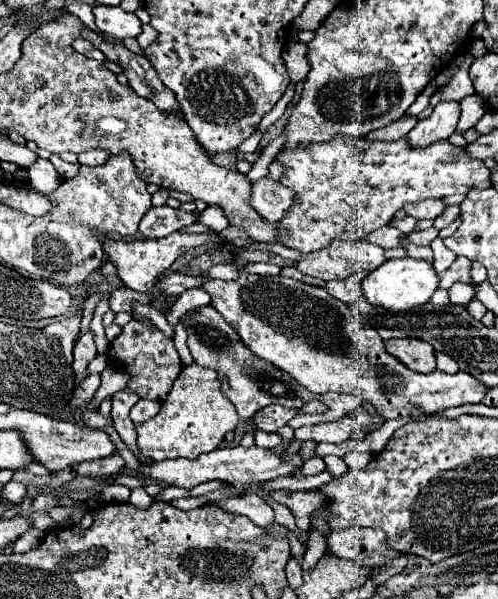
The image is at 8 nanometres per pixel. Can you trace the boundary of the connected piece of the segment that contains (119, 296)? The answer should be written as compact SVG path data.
M125 286L117 288L115 292L111 292L111 310L117 312L131 312L133 302L151 302L151 298L145 298L145 294L135 294L135 290L129 290Z

